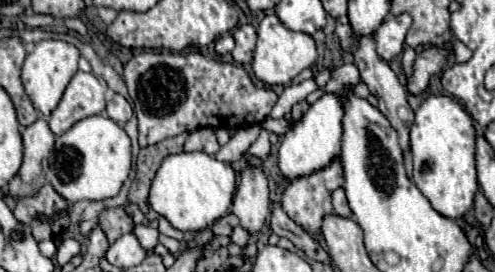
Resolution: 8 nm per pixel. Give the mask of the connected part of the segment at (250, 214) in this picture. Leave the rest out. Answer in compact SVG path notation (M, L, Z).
M247 165L241 171L231 213L239 217L241 227L245 227L251 235L263 227L265 217L269 215L269 187L267 175L259 167Z

